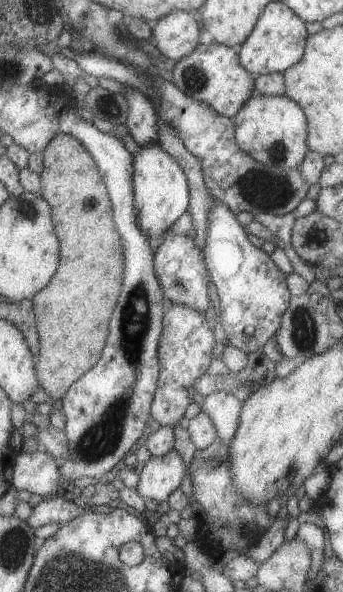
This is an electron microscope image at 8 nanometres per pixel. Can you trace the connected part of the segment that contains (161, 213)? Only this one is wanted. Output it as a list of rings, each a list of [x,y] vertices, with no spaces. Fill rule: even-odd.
[[[158,144],[140,147],[139,152],[133,156],[132,189],[134,194],[134,207],[136,210],[136,223],[148,240],[155,242],[158,240],[157,238],[162,236],[166,230],[169,230],[171,224],[187,210],[189,200],[188,182],[179,164]]]

